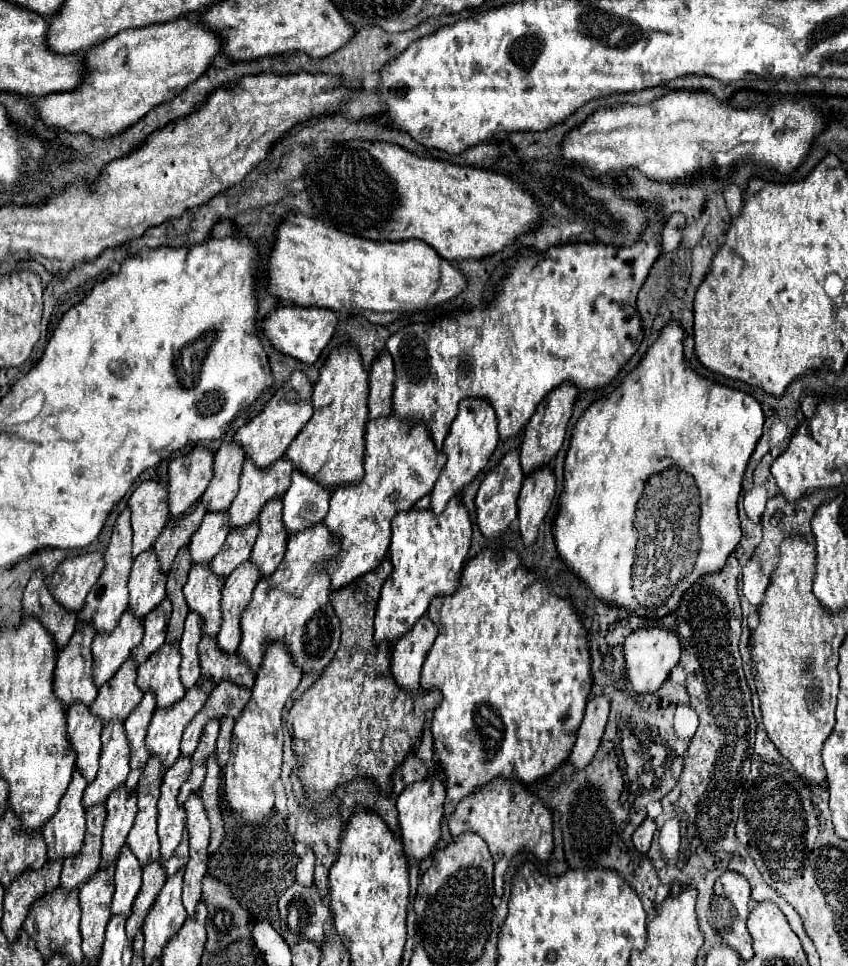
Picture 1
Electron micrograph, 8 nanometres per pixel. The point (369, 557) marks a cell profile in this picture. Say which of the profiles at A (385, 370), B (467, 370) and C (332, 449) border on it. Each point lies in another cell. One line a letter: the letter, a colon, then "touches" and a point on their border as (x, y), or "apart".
A: touches (380, 418)
B: touches (432, 442)
C: touches (362, 462)

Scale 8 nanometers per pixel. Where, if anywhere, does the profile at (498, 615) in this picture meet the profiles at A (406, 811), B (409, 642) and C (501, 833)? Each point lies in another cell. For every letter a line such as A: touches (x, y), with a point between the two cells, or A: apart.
A: touches (444, 800)
B: touches (428, 649)
C: touches (487, 784)

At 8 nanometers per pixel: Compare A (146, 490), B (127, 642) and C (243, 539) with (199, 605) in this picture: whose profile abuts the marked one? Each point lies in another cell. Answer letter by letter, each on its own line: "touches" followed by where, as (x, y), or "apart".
A: apart
B: apart
C: touches (215, 575)

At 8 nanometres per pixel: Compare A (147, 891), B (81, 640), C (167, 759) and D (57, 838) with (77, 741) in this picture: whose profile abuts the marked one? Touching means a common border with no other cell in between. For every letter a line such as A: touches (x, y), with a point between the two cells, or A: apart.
A: apart
B: touches (78, 703)
C: apart
D: touches (82, 776)

